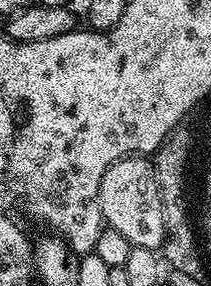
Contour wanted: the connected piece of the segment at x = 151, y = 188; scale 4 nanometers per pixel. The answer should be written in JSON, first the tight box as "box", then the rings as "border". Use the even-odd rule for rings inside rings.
{"box":[98,155,164,249],"border":[[[139,155],[127,156],[114,162],[110,170],[102,174],[98,202],[105,225],[122,234],[122,238],[129,240],[134,248],[163,249],[164,211],[151,159]]]}

